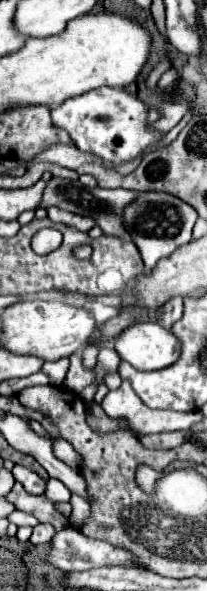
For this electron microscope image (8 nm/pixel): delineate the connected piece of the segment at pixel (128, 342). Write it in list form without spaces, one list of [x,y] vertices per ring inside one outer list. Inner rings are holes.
[[[154,322],[134,324],[124,330],[114,344],[122,360],[138,370],[160,370],[172,366],[180,354],[180,342]]]

